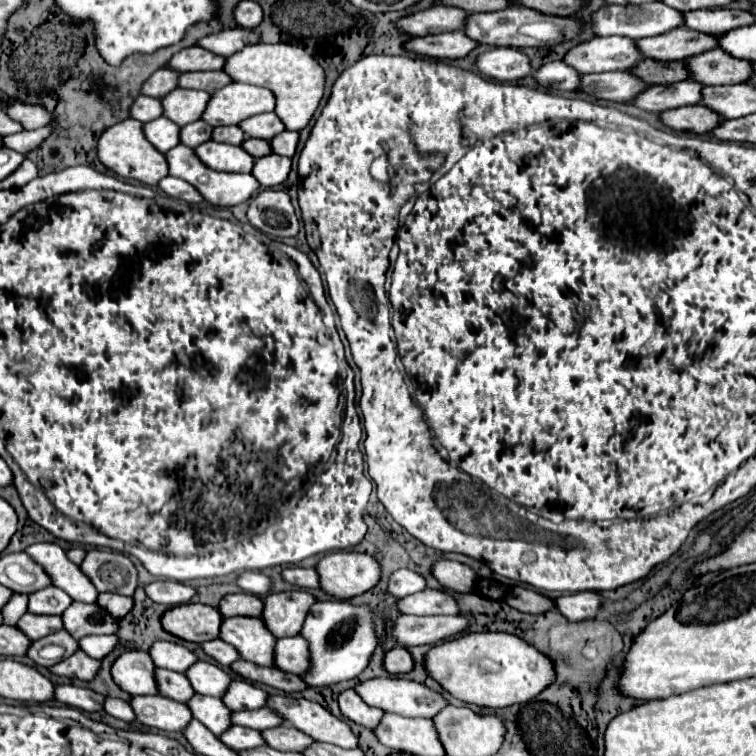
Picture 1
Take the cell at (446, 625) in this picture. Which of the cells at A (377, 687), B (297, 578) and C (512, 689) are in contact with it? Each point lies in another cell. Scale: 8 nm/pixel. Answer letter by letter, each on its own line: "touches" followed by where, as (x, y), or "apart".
A: apart
B: apart
C: touches (450, 638)

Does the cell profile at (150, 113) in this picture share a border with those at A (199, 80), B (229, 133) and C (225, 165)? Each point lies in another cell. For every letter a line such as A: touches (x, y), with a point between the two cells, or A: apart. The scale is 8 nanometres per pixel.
A: apart
B: apart
C: apart

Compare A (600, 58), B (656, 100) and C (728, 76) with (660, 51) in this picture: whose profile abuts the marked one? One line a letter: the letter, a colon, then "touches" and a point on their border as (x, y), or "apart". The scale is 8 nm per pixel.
A: touches (638, 49)
B: apart
C: touches (700, 52)

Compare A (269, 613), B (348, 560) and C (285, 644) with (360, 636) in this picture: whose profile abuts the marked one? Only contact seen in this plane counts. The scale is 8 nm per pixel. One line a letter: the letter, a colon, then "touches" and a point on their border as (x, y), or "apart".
A: touches (305, 617)
B: touches (340, 599)
C: touches (307, 653)

